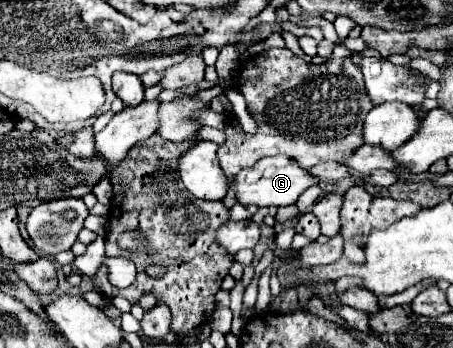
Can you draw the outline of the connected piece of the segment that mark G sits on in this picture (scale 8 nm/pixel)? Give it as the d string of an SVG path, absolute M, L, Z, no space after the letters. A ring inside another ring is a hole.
M274 155L274 157L262 157L256 165L242 169L234 183L230 185L230 189L234 189L234 199L236 203L248 207L248 205L256 205L256 207L280 207L280 205L292 205L296 203L296 199L312 185L316 185L318 181L314 177L308 175L306 169L300 169L292 159L286 159L286 155Z

